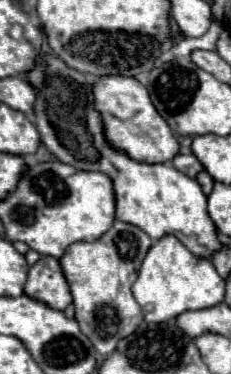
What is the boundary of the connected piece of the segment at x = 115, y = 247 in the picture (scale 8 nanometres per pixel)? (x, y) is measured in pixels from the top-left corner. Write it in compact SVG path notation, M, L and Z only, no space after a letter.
M116 219L102 239L90 243L74 243L66 251L66 255L60 257L64 275L74 297L80 329L82 333L86 333L86 337L90 337L96 351L104 357L116 349L122 337L134 333L134 329L144 321L142 309L136 303L130 287L138 277L138 269L150 245L152 239L142 229Z

